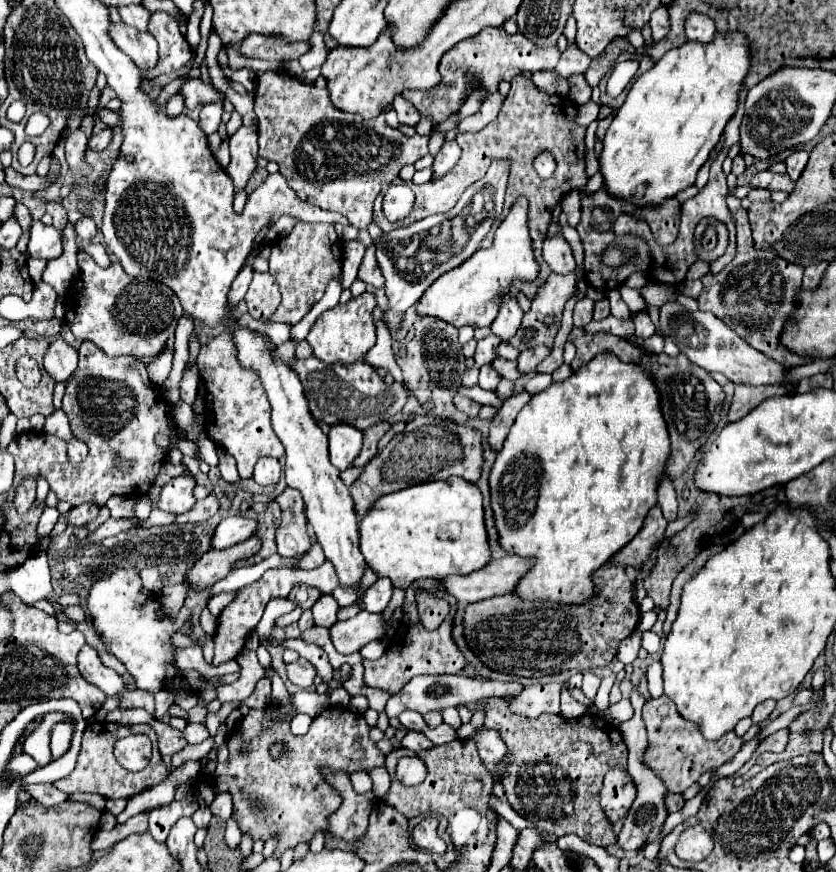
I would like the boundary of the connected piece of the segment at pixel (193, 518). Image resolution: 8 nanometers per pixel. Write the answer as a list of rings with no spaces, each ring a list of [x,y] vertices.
[[[209,494],[205,500],[197,500],[197,504],[185,512],[185,514],[179,514],[175,518],[177,524],[185,524],[185,522],[203,522],[203,520],[209,520],[211,516],[215,516],[221,508],[221,502],[215,494]]]

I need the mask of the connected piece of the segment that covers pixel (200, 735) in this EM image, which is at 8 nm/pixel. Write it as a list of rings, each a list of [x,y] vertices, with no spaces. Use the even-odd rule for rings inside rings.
[[[187,724],[187,728],[183,730],[185,738],[189,744],[199,744],[205,738],[209,738],[209,730],[205,728],[205,724]]]

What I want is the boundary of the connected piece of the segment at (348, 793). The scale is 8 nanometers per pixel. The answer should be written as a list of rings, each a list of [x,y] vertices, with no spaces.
[[[335,772],[329,776],[329,780],[341,792],[343,802],[337,808],[337,812],[329,816],[327,832],[351,844],[359,842],[367,832],[367,820],[369,820],[369,814],[375,802],[375,794],[353,792],[349,776],[345,772]]]

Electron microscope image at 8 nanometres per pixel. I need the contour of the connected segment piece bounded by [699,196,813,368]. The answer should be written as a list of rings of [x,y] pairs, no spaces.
[[[727,196],[727,206],[737,226],[737,256],[729,266],[725,266],[725,270],[717,274],[717,278],[713,274],[705,274],[701,278],[703,292],[699,296],[699,310],[713,312],[737,336],[745,338],[753,348],[761,350],[765,356],[777,360],[783,368],[793,368],[813,362],[811,356],[801,356],[781,344],[781,334],[785,326],[799,310],[797,294],[801,290],[803,268],[779,258],[771,250],[755,248],[749,218],[747,212],[741,208],[739,200]]]

